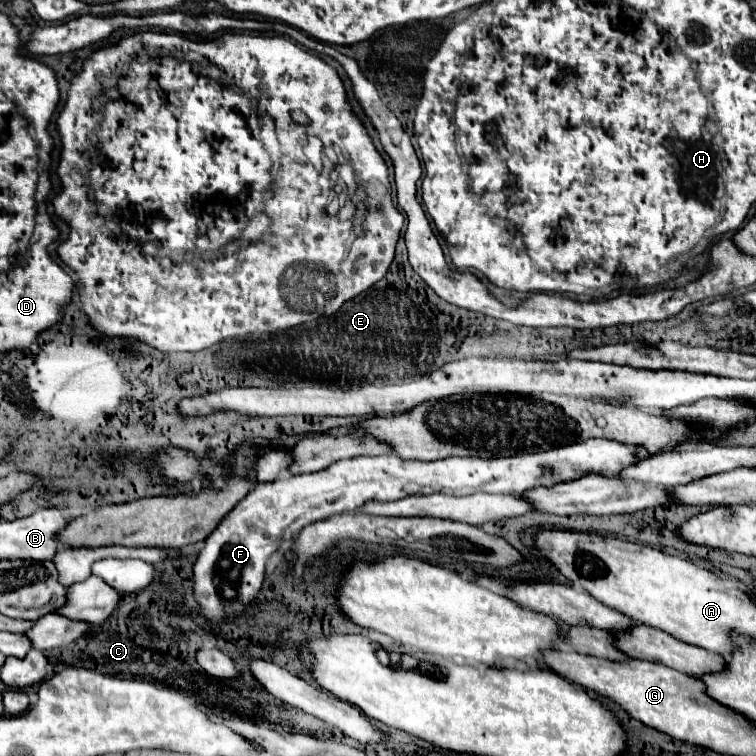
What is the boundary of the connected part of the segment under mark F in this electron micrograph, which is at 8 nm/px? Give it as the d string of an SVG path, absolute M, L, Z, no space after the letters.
M588 439L580 443L572 443L560 449L550 449L544 453L526 453L526 455L512 455L512 457L498 457L498 459L480 459L480 457L448 457L440 461L404 461L400 457L356 457L346 461L336 461L334 465L304 475L290 475L280 477L272 483L258 483L216 527L216 531L204 541L202 551L194 563L194 593L198 603L202 605L202 613L208 621L222 621L228 615L238 615L246 607L250 607L254 597L258 595L262 581L264 581L264 567L266 559L278 551L282 541L292 539L294 533L304 529L306 525L326 519L336 513L356 511L358 505L368 501L396 501L408 495L432 495L432 493L446 493L446 495L472 495L472 493L524 493L534 487L552 487L564 481L576 481L588 473L596 475L618 475L628 465L636 465L646 455L638 453L634 445L620 445L618 441L608 439Z

